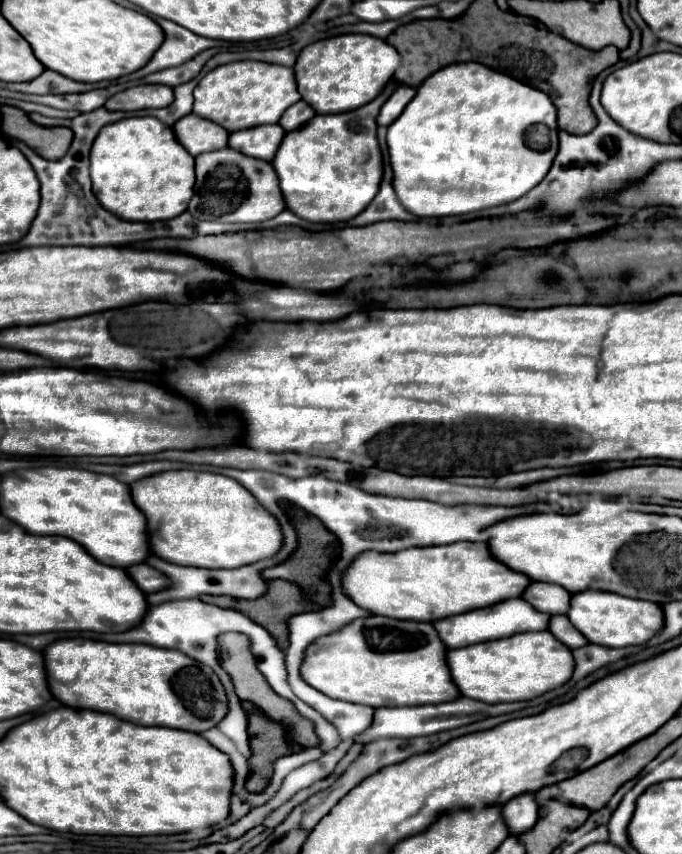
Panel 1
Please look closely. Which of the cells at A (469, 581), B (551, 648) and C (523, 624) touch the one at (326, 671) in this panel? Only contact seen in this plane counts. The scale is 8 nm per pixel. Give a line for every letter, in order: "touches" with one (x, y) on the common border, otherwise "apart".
A: touches (401, 619)
B: touches (450, 674)
C: touches (439, 636)

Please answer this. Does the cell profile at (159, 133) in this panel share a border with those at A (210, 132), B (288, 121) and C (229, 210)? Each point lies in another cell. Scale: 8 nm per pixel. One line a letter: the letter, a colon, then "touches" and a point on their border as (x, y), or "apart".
A: touches (181, 143)
B: apart
C: touches (194, 183)

